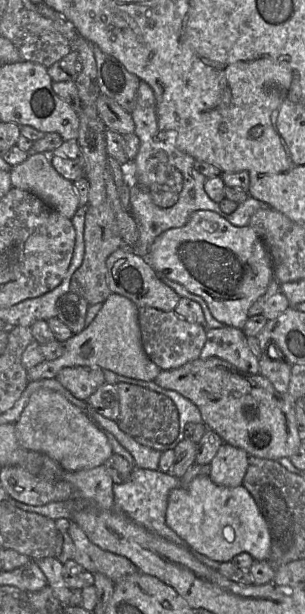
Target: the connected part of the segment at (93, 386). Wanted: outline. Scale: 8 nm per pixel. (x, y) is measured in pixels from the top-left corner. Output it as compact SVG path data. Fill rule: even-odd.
M65 367L58 372L55 378L74 397L84 401L106 383L103 369L99 367Z

